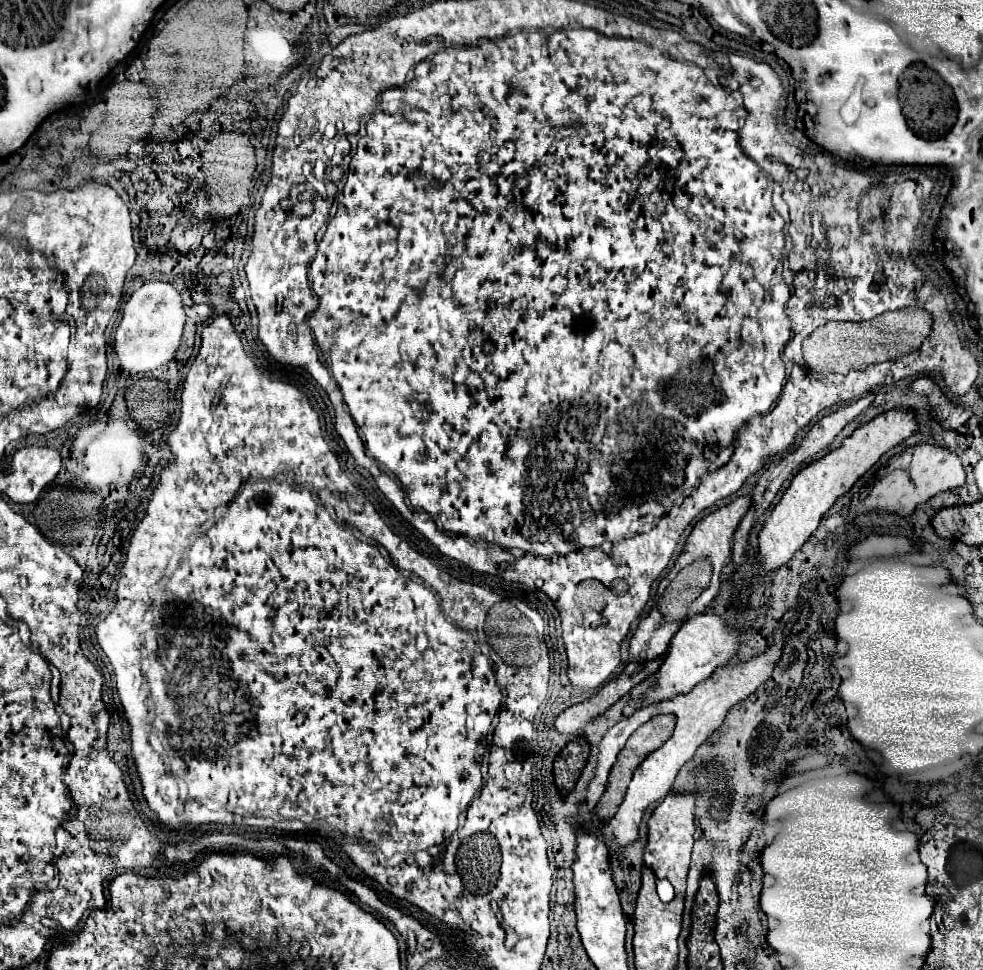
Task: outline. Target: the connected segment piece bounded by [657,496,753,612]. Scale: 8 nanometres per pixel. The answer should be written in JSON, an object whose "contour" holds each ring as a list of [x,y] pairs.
{"contour":[[[737,496],[731,504],[721,506],[719,510],[715,510],[715,512],[711,512],[709,516],[705,516],[703,520],[699,520],[699,522],[693,526],[693,532],[689,534],[689,538],[687,538],[687,542],[685,542],[685,548],[683,548],[681,556],[677,558],[675,566],[673,566],[671,572],[659,582],[657,594],[663,594],[663,590],[665,590],[665,588],[669,586],[669,582],[671,582],[671,578],[675,578],[675,574],[677,574],[683,566],[687,566],[687,564],[691,564],[691,562],[695,562],[695,560],[699,560],[699,558],[711,558],[711,562],[715,562],[715,578],[711,578],[711,586],[699,596],[699,610],[703,612],[703,610],[711,604],[711,600],[717,596],[717,592],[719,592],[719,586],[721,586],[719,576],[721,576],[721,568],[723,568],[723,566],[729,562],[729,558],[731,558],[731,540],[733,540],[733,534],[735,534],[739,522],[743,520],[743,516],[747,514],[747,510],[751,508],[751,504],[753,504],[753,498],[751,498],[751,496]]]}

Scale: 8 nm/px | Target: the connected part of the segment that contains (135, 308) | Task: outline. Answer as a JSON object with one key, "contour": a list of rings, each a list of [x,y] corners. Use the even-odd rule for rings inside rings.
{"contour":[[[149,280],[135,290],[123,308],[123,320],[115,332],[115,352],[121,368],[129,374],[143,374],[169,364],[181,344],[185,328],[185,306],[181,294],[167,282]]]}

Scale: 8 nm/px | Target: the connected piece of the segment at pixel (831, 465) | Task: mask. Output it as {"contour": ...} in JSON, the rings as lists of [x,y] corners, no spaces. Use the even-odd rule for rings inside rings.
{"contour":[[[889,410],[879,414],[875,420],[857,428],[845,442],[831,450],[821,460],[805,466],[785,490],[781,502],[773,508],[771,516],[767,518],[763,530],[759,532],[759,560],[763,564],[763,572],[769,574],[775,568],[783,566],[803,542],[817,530],[823,514],[835,504],[839,496],[851,490],[851,486],[893,446],[903,442],[915,430],[915,420],[909,410]]]}

